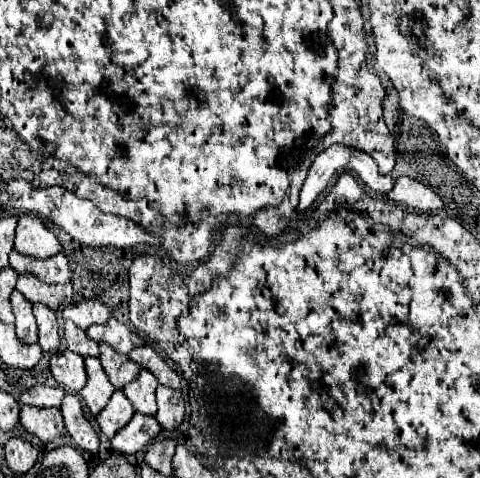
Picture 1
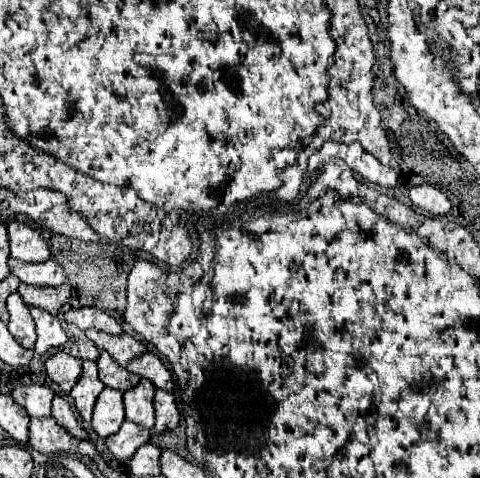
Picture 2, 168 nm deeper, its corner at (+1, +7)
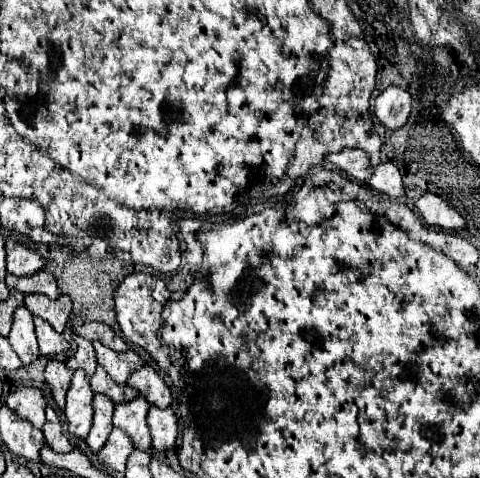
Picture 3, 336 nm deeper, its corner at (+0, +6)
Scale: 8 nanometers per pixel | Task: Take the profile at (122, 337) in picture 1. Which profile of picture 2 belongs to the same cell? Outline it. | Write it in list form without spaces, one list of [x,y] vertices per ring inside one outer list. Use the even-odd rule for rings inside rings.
[[[89,328],[87,338],[99,348],[111,354],[111,358],[119,364],[119,366],[127,366],[133,358],[141,356],[147,352],[147,346],[143,346],[139,340],[135,340],[129,334],[121,334],[121,336],[107,336],[105,332],[95,332],[93,328]]]

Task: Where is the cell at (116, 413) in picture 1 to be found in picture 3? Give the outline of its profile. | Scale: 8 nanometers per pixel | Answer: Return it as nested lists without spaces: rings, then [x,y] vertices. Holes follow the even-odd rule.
[[[100,393],[94,395],[94,425],[86,437],[86,443],[92,451],[98,451],[106,443],[106,439],[114,427],[112,409],[114,409],[114,405],[112,405],[112,401],[108,401],[108,397],[104,397]]]

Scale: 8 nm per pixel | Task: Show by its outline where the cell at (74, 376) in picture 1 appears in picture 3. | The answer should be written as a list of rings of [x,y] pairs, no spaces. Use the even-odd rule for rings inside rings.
[[[50,359],[48,365],[46,365],[46,383],[50,385],[52,389],[52,395],[54,395],[54,401],[60,409],[64,409],[66,405],[66,393],[68,393],[68,385],[70,385],[70,379],[72,379],[72,369],[68,369],[64,363],[60,363],[58,359]]]

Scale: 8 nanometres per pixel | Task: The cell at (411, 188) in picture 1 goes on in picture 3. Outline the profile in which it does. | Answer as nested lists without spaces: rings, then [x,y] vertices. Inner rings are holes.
[[[426,191],[422,197],[418,197],[416,199],[416,209],[420,211],[420,215],[424,217],[424,221],[428,225],[440,227],[444,231],[464,227],[464,219],[460,217],[460,213],[452,213],[450,207],[444,207],[444,199],[436,193]]]

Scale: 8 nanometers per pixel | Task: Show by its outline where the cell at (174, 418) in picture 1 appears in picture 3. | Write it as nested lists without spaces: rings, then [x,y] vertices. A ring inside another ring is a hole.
[[[150,407],[148,425],[150,425],[150,433],[152,433],[154,451],[166,451],[166,449],[174,447],[176,437],[178,437],[178,419],[170,407],[168,409]]]

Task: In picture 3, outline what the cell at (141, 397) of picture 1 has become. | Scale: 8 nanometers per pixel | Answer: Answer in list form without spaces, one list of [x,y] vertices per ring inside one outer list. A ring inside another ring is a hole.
[[[140,395],[124,405],[116,405],[114,409],[114,427],[124,429],[132,437],[134,447],[144,449],[144,451],[152,451],[150,447],[152,435],[146,423],[148,409],[150,409],[148,401],[144,401],[144,397]]]

